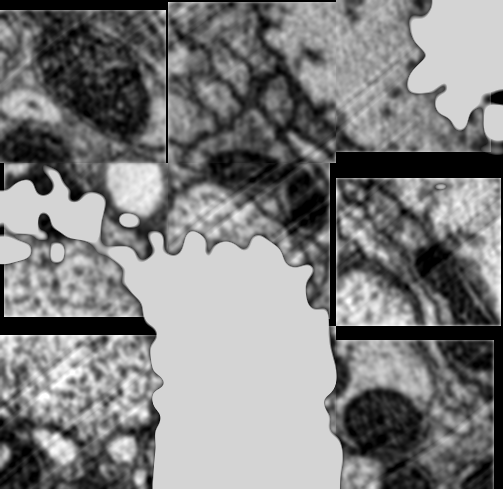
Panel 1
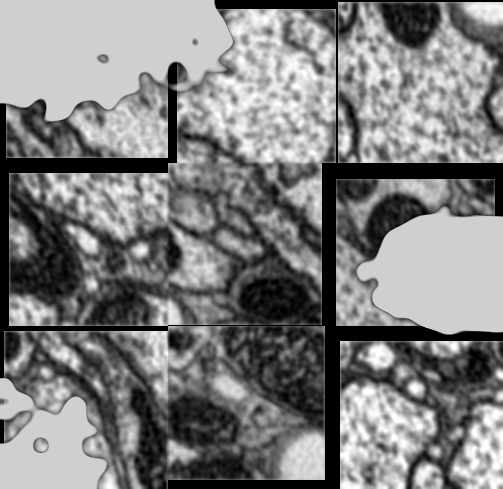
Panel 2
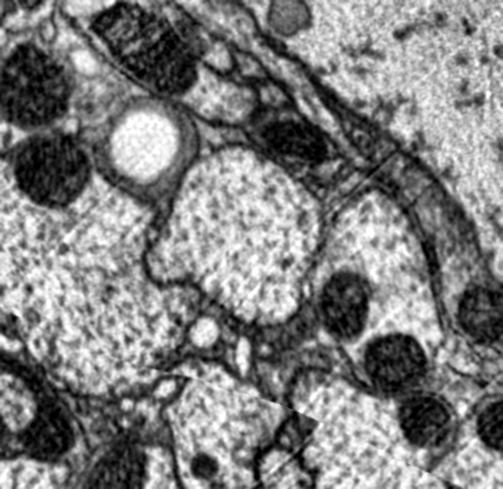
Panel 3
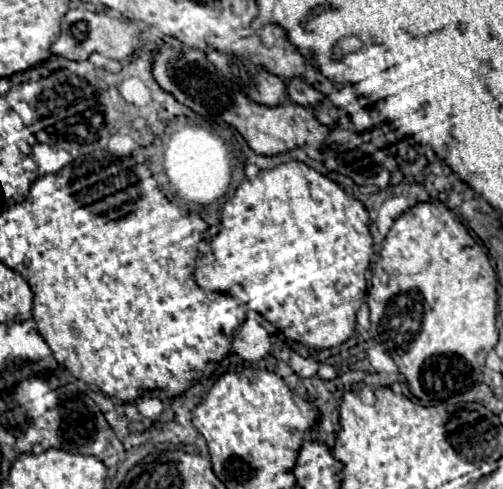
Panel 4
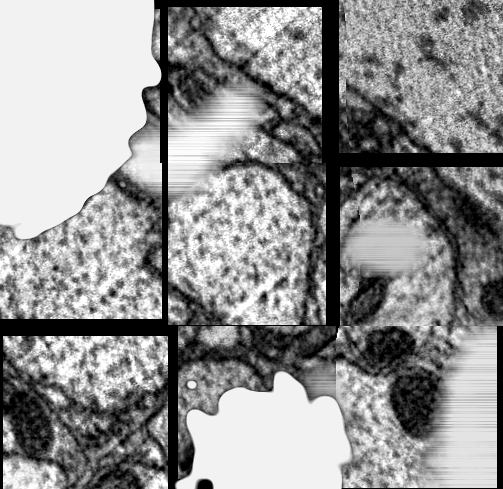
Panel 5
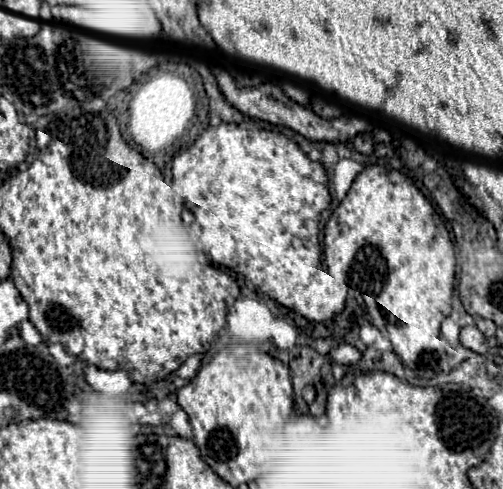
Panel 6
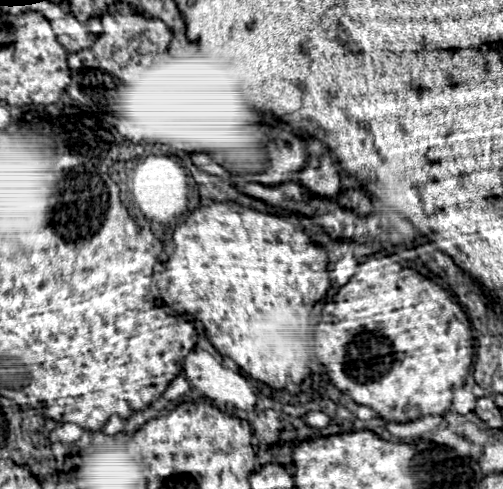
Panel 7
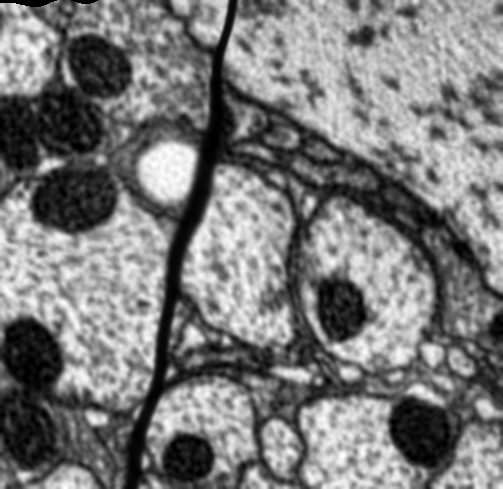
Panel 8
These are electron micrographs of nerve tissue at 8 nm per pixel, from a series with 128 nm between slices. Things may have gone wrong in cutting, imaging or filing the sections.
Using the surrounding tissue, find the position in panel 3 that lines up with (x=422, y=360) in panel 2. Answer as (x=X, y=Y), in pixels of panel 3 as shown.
(x=244, y=334)

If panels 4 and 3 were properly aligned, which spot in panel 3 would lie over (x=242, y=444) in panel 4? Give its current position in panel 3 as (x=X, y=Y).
(x=210, y=438)

